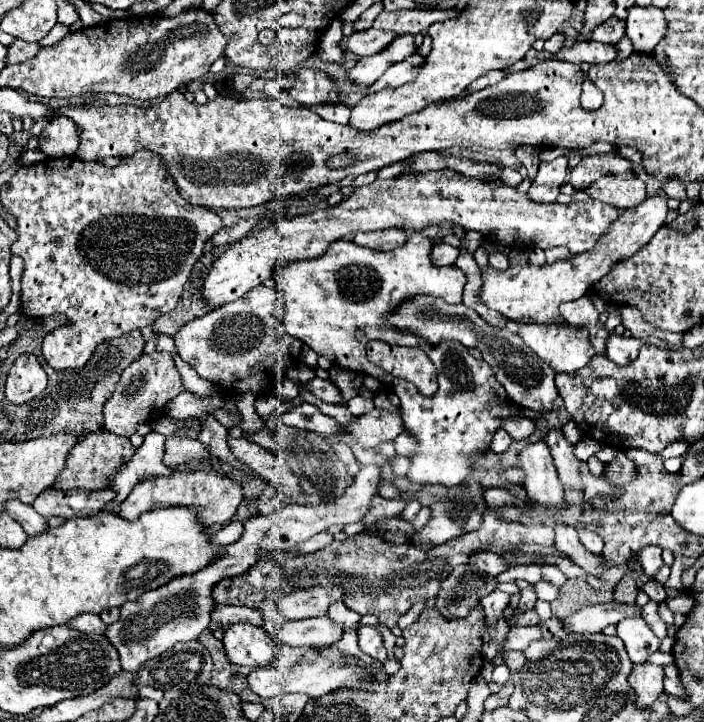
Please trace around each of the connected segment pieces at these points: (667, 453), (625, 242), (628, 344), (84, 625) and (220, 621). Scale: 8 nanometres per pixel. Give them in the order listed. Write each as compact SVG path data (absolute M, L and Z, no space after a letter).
M678 441L678 443L668 445L664 451L660 451L660 455L662 455L664 459L668 459L668 457L678 457L678 455L684 455L686 451L688 451L688 443L686 443L686 441Z
M652 195L646 197L640 205L632 209L624 209L616 219L616 223L612 223L612 229L600 239L596 249L590 253L570 257L568 261L556 261L544 267L524 265L524 267L508 267L504 271L486 267L482 273L484 287L480 299L490 309L502 313L506 319L518 321L522 325L532 325L532 323L560 325L562 315L558 311L558 305L586 295L592 289L592 285L600 277L604 277L616 261L630 257L632 253L636 253L636 249L646 245L652 239L652 235L664 225L666 215L668 215L668 197Z
M610 333L610 337L606 339L606 355L610 361L614 361L616 365L628 365L638 356L642 345L656 345L660 349L671 350L670 346L662 339L654 334L644 338L624 337L624 335L616 335Z
M82 613L80 617L74 617L72 621L66 623L70 629L76 629L80 633L104 633L108 625L104 625L104 621L100 619L100 615L92 615L92 613Z
M216 605L214 613L212 613L212 621L208 625L210 631L214 631L218 625L222 625L224 629L232 623L252 623L252 625L264 625L264 617L256 611L256 609L248 609L248 607L226 607L226 605Z

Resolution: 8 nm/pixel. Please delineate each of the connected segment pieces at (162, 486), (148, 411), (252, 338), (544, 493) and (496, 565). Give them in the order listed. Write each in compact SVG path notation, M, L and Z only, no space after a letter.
M216 469L174 471L170 477L154 477L154 479L146 479L140 485L136 485L136 489L132 489L132 493L120 505L120 515L132 521L144 511L172 507L172 505L194 505L202 509L200 521L206 527L214 527L214 525L228 523L236 515L236 509L242 501L244 501L242 483L228 475L218 473Z
M154 351L154 353L142 355L130 367L124 369L124 373L116 385L114 395L106 401L106 405L104 405L104 429L114 433L114 435L130 437L136 431L136 425L140 421L154 421L160 415L164 415L164 405L170 399L174 399L176 395L180 395L182 391L184 391L184 387L182 387L178 369L176 369L170 353Z
M260 285L244 297L186 323L174 335L174 345L180 357L190 363L200 377L220 383L224 389L262 393L266 386L260 386L260 380L264 378L264 385L267 385L270 371L276 365L280 367L280 361L282 363L286 357L286 368L300 362L303 343L296 337L288 337L288 333L282 333L282 317L284 303L278 289Z
M546 439L530 443L518 453L518 467L524 471L524 489L532 503L544 507L564 507L564 487L552 465Z
M480 551L480 553L474 553L470 557L470 563L476 565L480 571L484 573L490 573L490 575L500 575L502 571L506 571L510 565L504 561L502 555L498 553L492 553L492 551Z

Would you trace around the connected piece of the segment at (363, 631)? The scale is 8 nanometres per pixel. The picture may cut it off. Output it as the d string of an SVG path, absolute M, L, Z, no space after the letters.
M362 625L358 629L358 647L370 657L374 657L378 661L386 661L386 649L382 645L382 635L378 633L376 627Z

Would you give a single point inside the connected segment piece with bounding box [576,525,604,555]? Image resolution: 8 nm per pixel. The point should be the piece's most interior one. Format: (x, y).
(590, 539)

